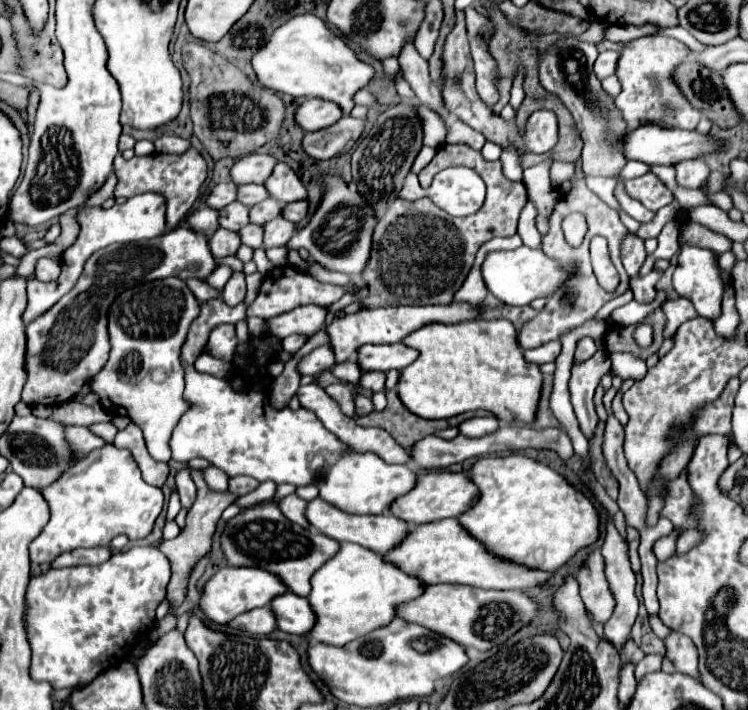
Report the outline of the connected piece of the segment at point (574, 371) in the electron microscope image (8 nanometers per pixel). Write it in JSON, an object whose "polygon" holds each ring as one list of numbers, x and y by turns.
{"polygon":[[597,352,587,362,571,368,571,380,569,380,571,404,573,404,575,416,579,420,579,428,587,436,587,440,593,438,595,426,599,422,595,406,593,406,593,394,595,394,595,388,597,388,601,376,607,374,609,366,611,366,609,354]]}

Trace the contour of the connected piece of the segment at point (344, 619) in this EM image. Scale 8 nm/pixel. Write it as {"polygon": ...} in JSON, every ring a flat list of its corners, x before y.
{"polygon":[[343,542,337,554,311,576,311,592,307,600,315,612,315,626,307,634,307,640,343,646,379,626,389,624,395,616,395,606,417,598,421,592,423,584,419,580,385,562,379,554,359,544]]}

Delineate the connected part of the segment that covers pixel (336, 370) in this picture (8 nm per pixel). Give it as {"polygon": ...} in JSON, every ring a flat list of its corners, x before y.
{"polygon":[[347,360,343,364,335,364,331,368,331,374,343,382,357,382,363,372,359,370,359,364,355,360]]}

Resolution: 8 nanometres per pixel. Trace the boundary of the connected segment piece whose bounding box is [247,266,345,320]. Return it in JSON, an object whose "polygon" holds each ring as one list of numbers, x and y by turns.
{"polygon":[[277,266,271,272,265,274,261,290,255,298,255,302,247,308,247,316,259,316,263,320,269,320,273,316,279,316,283,312,289,312,303,304,319,304,319,306,331,306,343,296,343,286,333,284,321,284,315,278,311,278,307,272,293,268,293,266]]}

